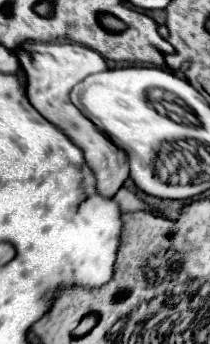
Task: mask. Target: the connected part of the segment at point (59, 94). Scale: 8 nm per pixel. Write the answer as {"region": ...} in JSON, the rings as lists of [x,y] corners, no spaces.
{"region":[[[24,42],[16,48],[16,56],[20,60],[20,66],[26,72],[28,86],[26,94],[30,104],[54,126],[58,126],[78,148],[82,148],[86,164],[92,168],[96,176],[96,188],[102,196],[114,196],[118,188],[128,178],[128,162],[126,154],[116,148],[88,118],[80,114],[80,110],[70,102],[70,92],[76,84],[80,84],[86,76],[104,72],[106,60],[92,48],[80,46],[80,44],[58,44],[58,42]]]}

